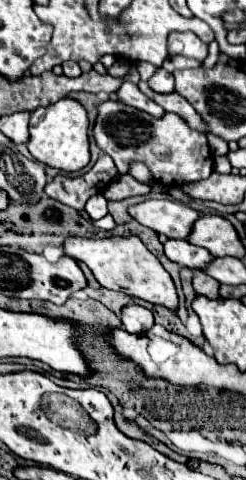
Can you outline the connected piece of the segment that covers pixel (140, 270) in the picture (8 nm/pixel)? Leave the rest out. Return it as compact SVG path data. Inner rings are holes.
M68 236L64 242L64 254L84 262L104 288L120 290L136 298L148 300L152 304L162 304L170 310L176 310L178 306L176 286L170 274L164 270L160 260L144 246L144 242L138 236L110 236L110 238Z

